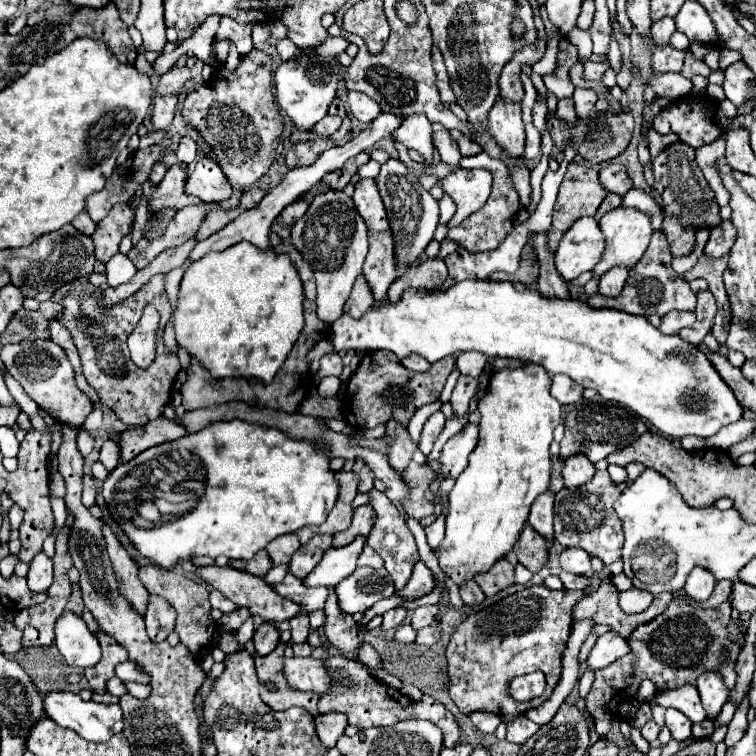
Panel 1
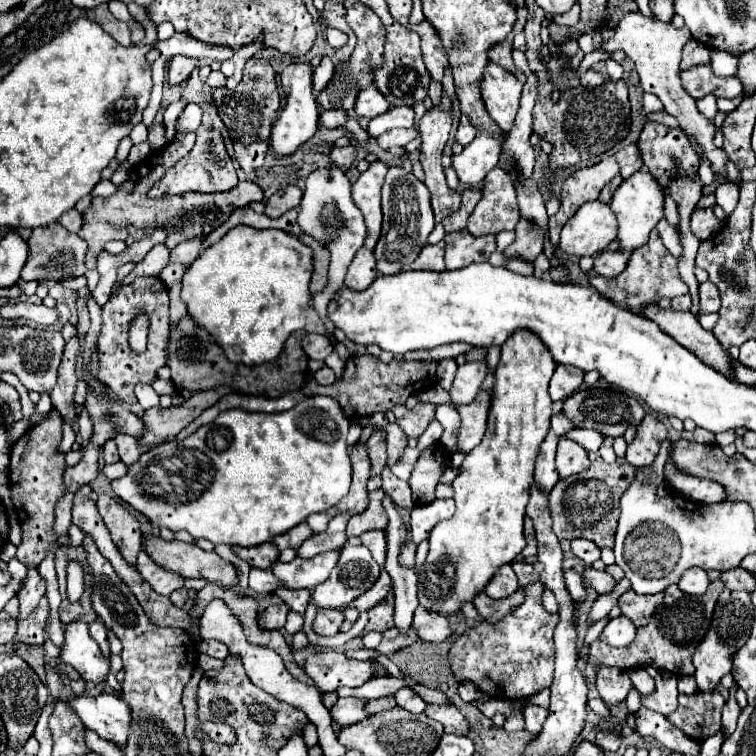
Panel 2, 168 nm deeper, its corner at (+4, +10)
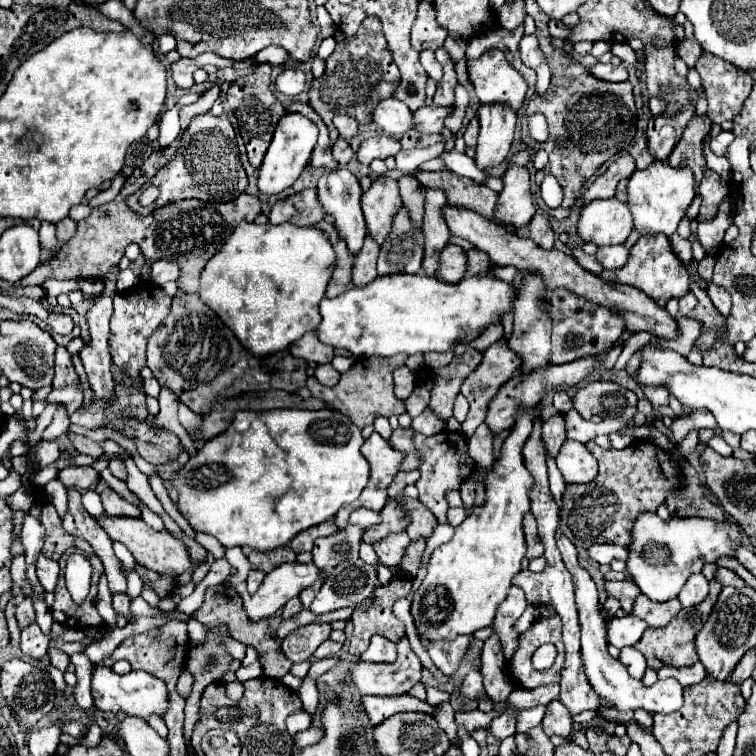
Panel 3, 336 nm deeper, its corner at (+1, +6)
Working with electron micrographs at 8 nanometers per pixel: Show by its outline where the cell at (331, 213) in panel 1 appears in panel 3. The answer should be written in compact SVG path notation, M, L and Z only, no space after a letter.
M347 168L329 170L317 182L317 198L319 198L319 204L325 212L325 218L331 218L335 230L347 242L349 254L355 256L361 250L365 236L367 236L367 224L365 224L365 218L363 218L363 212L361 212L361 206L359 206L359 198L361 198L359 180Z

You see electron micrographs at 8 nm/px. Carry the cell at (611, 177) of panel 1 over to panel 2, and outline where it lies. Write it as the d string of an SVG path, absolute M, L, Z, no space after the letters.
M630 144L630 146L622 148L620 152L616 152L616 160L618 160L618 164L620 164L620 174L622 174L622 178L630 178L634 172L638 172L638 170L644 166L642 158L638 156L636 144Z

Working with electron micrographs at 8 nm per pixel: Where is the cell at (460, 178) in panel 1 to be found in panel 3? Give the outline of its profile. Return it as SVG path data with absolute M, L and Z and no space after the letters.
M505 106L479 108L479 138L475 150L475 166L483 172L499 166L511 148L515 134L515 114Z

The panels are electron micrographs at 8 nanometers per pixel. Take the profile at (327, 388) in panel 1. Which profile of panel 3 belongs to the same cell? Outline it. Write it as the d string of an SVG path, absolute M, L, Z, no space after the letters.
M325 364L325 366L317 366L315 370L315 378L323 384L323 386L335 386L339 382L339 372L331 368L331 364Z

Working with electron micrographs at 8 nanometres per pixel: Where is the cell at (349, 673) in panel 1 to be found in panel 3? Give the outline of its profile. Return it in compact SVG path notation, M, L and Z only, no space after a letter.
M457 710L457 712L455 712L455 724L457 724L457 726L465 726L467 734L473 734L473 732L479 730L479 728L487 728L493 718L495 718L493 712L485 714L485 712L481 712L481 710L471 710L471 712Z

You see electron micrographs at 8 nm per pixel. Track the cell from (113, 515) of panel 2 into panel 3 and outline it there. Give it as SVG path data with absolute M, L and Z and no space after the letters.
M107 488L101 492L101 502L103 508L109 516L131 516L131 518L141 518L141 510L129 502L125 502L115 490Z

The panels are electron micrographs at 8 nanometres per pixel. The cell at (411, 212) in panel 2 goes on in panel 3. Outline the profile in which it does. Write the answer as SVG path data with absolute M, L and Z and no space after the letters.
M401 206L401 210L393 218L393 228L389 236L381 244L377 274L417 274L423 264L423 248L423 230L411 220L409 210Z

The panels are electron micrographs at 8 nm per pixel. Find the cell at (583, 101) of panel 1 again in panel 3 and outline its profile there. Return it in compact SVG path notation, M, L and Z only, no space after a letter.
M597 62L593 68L591 68L591 74L599 80L605 80L605 82L625 82L627 80L627 70L625 66L613 66L613 64L601 64Z

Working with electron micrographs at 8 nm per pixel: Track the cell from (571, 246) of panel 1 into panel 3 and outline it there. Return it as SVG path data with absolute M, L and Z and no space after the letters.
M615 198L593 200L581 210L577 222L579 238L583 242L593 242L595 246L623 244L631 230L633 224L629 208Z

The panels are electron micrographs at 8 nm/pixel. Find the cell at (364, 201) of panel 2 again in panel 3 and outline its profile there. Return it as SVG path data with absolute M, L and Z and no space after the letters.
M377 176L371 188L363 192L361 208L365 214L369 236L381 244L391 230L393 214L397 214L397 210L401 208L397 180L389 176Z

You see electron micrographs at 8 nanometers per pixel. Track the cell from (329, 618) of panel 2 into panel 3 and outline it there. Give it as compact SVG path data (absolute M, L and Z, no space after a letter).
M307 624L293 630L289 636L281 640L281 648L285 656L297 664L313 656L315 648L325 642L331 634L331 624Z

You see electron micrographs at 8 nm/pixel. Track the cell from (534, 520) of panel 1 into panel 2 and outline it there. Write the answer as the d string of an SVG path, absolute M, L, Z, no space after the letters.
M550 430L544 438L544 442L540 444L540 452L536 456L536 470L534 470L534 480L542 486L544 492L550 492L552 486L558 482L558 472L554 466L554 454L556 454L556 446L558 446L558 436L554 434L554 430Z

